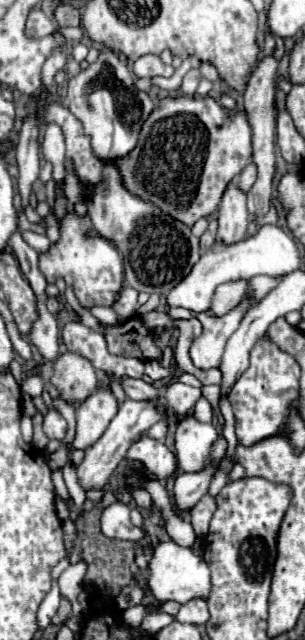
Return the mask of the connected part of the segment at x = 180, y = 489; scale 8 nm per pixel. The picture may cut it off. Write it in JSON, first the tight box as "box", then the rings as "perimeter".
{"box":[174,434,228,510],"perimeter":[[[218,434],[218,440],[212,444],[210,456],[200,472],[180,472],[176,482],[174,482],[174,504],[176,510],[190,510],[194,508],[200,498],[208,492],[208,486],[214,478],[214,474],[220,470],[220,462],[226,458],[226,448],[228,442]]]}

